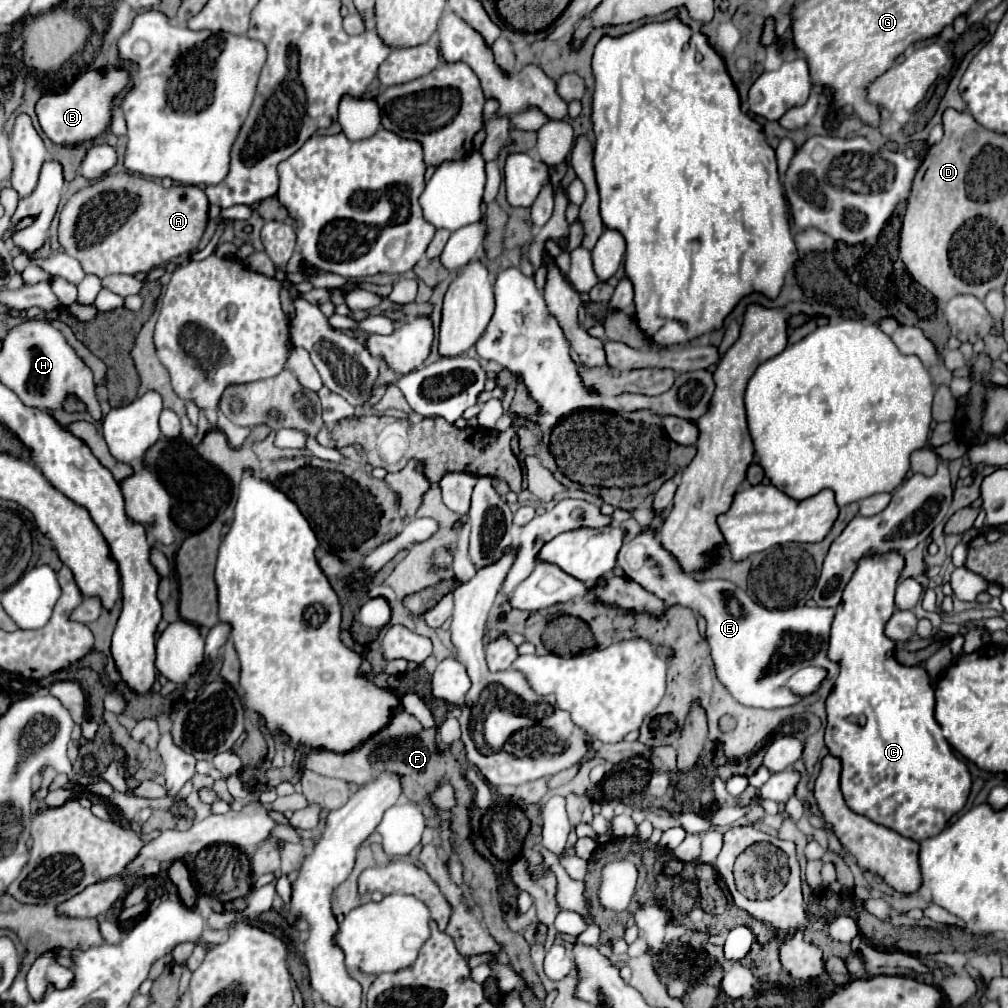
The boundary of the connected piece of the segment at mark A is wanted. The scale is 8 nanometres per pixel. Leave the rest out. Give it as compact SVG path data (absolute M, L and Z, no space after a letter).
M108 173L72 195L64 205L60 213L58 241L70 257L80 261L86 273L94 273L100 279L112 273L150 273L174 257L190 255L198 247L208 223L208 205L208 197L204 195L202 187L196 185L172 185L170 189L164 189L160 183L154 183L152 179L144 179L140 175Z

